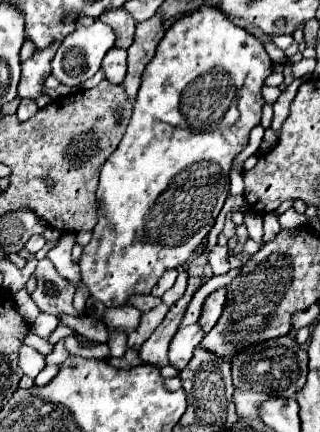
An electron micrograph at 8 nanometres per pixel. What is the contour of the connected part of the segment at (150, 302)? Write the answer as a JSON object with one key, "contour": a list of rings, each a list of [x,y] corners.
{"contour":[[[134,294],[134,296],[128,300],[128,304],[130,304],[130,306],[140,308],[142,312],[148,312],[148,310],[152,310],[154,306],[158,306],[158,304],[160,304],[160,298],[156,298],[156,296],[142,296],[142,294]]]}

